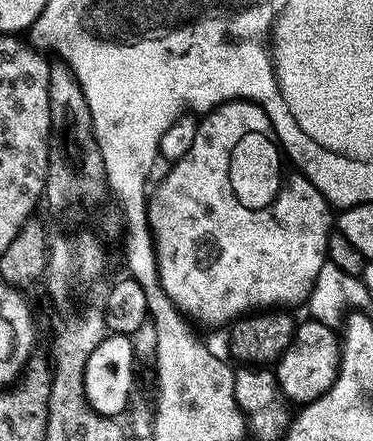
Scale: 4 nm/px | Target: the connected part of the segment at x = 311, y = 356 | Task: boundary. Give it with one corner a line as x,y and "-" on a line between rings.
313,320
301,321
294,340
274,366
276,383
285,399
292,404
307,404
326,393
340,371
340,348
341,339
335,329

